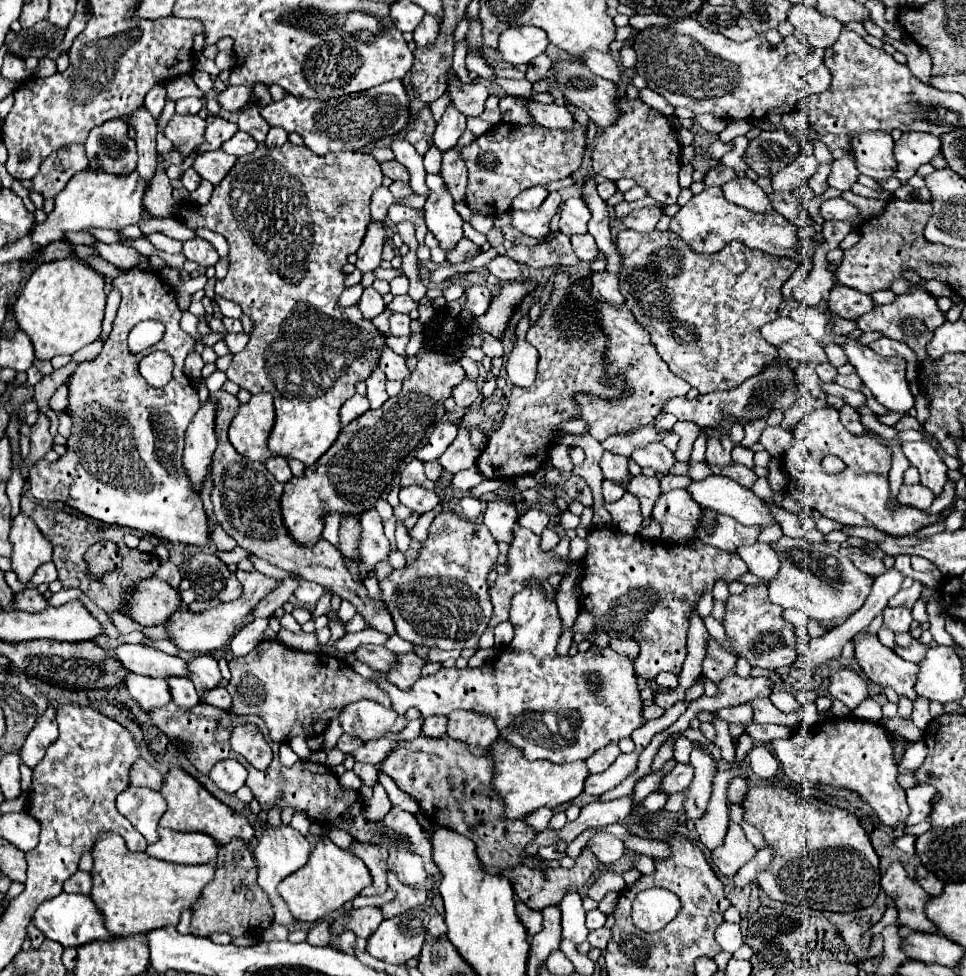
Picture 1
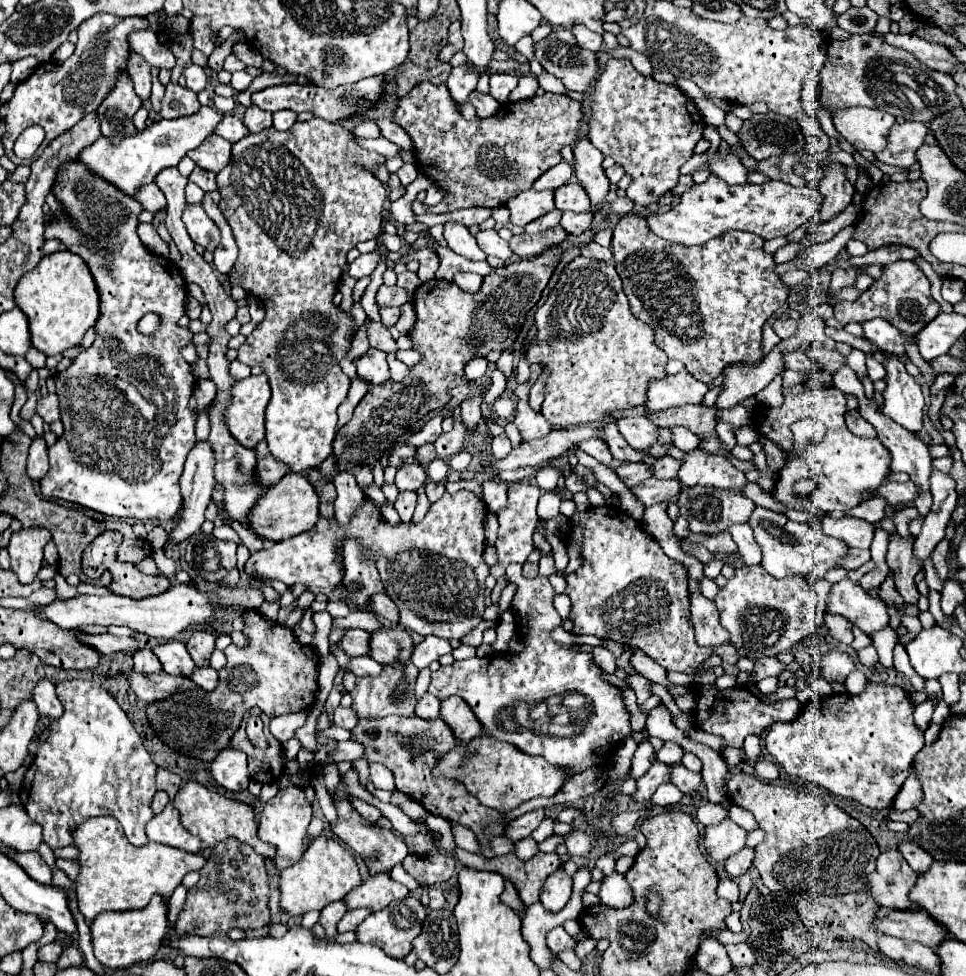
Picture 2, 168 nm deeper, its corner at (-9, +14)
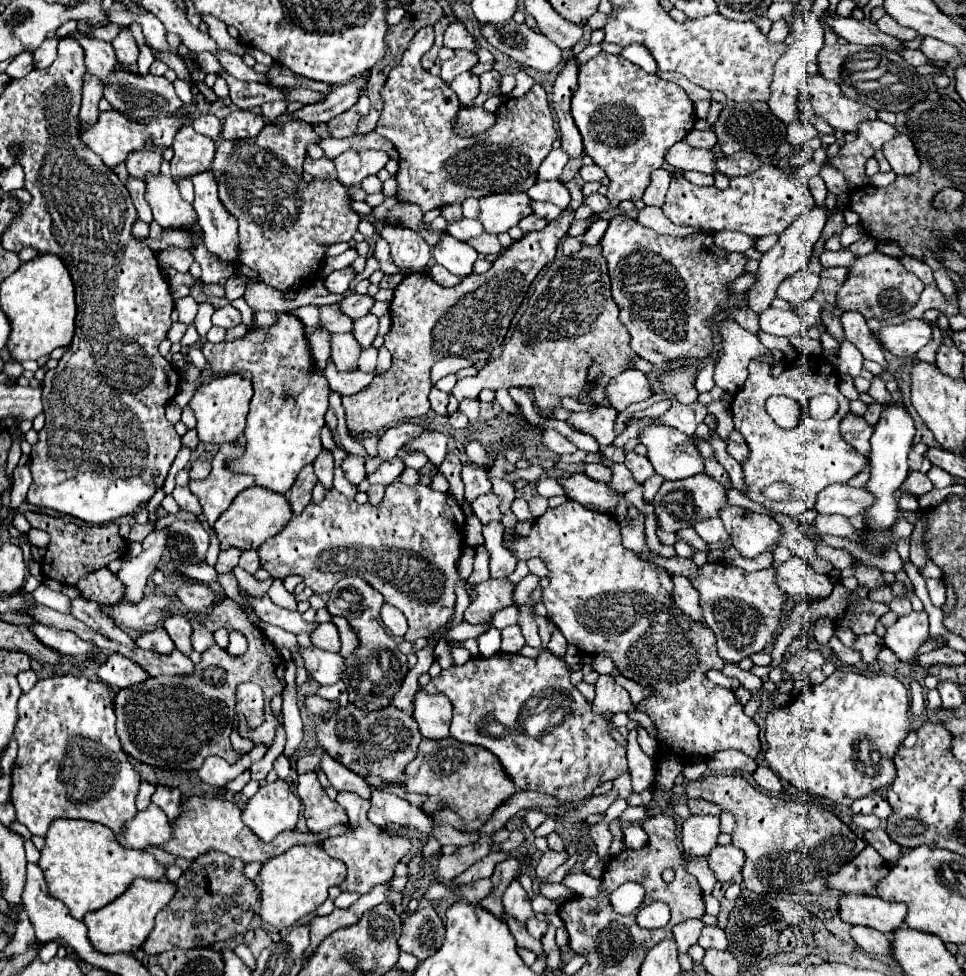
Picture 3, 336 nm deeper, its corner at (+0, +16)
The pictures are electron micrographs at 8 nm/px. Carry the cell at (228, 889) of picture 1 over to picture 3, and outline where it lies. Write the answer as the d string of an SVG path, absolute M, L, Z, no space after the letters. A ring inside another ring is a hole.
M209 852L193 860L191 868L177 880L173 900L157 914L155 928L143 942L141 950L147 956L157 956L171 948L201 948L215 942L225 942L237 934L245 934L257 904L255 884L243 876L241 860L233 860L221 852Z

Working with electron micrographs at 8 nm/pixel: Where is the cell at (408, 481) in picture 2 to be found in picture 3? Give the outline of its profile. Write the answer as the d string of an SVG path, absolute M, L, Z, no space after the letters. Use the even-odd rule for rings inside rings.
M393 458L389 462L383 462L373 474L367 474L367 480L369 480L369 484L383 484L383 486L387 486L403 472L403 468L405 468L403 460L401 458Z

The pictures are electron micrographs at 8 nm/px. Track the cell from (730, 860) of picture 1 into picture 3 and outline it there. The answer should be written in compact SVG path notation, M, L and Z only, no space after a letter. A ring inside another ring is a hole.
M691 816L681 824L681 846L689 856L709 856L709 852L717 846L717 836L717 816Z

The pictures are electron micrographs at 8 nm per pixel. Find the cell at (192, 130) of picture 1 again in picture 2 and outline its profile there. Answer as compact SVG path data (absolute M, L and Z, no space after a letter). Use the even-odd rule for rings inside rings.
M168 84L166 86L166 96L162 100L162 118L182 118L182 116L192 116L200 110L200 102L194 92L186 90L180 84Z

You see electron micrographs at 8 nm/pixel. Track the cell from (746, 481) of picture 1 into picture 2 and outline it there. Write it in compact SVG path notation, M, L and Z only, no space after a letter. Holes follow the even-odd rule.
M682 406L682 408L670 408L670 410L660 410L650 416L656 426L672 426L680 424L686 426L690 432L694 432L700 438L698 450L704 450L708 454L718 454L724 458L730 458L732 452L722 448L722 442L716 434L716 410L702 406Z

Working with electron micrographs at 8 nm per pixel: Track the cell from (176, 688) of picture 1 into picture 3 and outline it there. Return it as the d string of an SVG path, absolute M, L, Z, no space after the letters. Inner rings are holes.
M163 628L143 632L141 636L137 636L135 644L143 650L155 650L155 652L173 652L175 650L173 640L169 638L169 634Z

